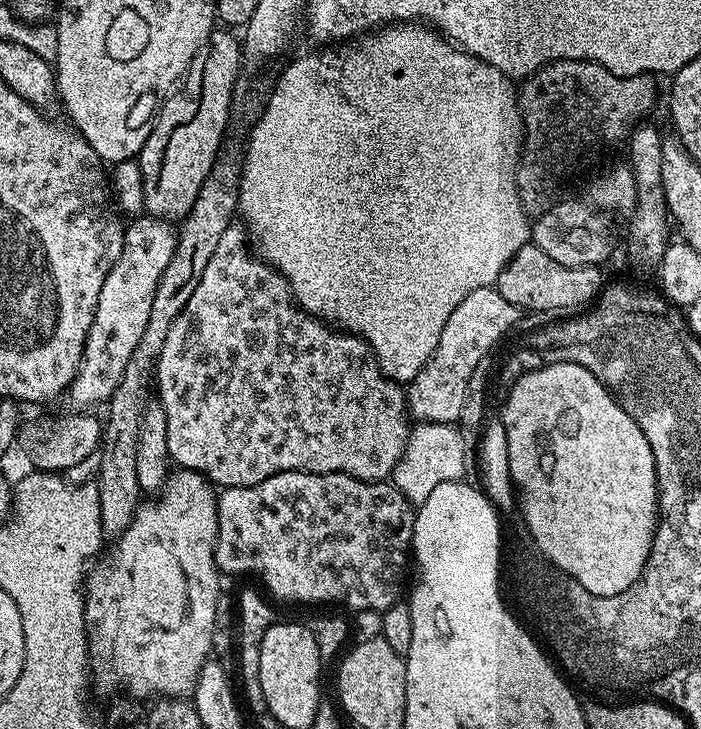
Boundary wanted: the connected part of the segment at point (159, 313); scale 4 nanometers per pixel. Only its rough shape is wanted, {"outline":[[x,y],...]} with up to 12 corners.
{"outline":[[216,159],[179,225],[146,330],[106,401],[94,480],[105,534],[142,503],[140,418],[166,334],[238,212]]}

